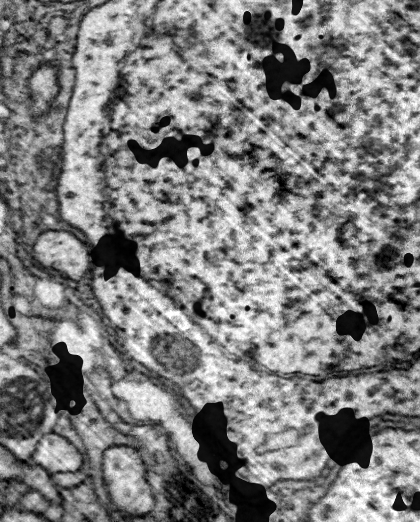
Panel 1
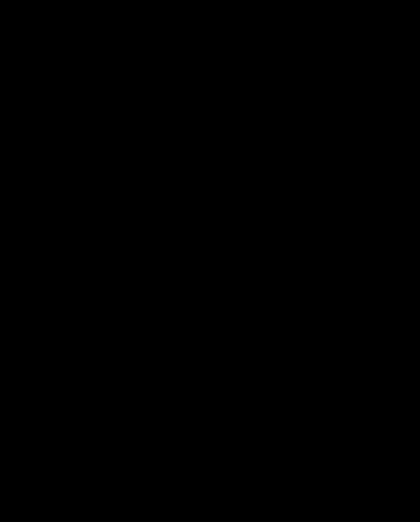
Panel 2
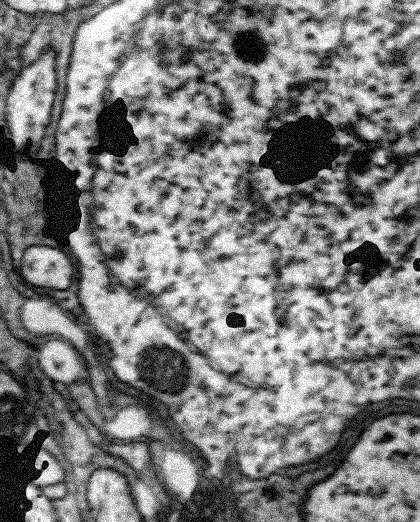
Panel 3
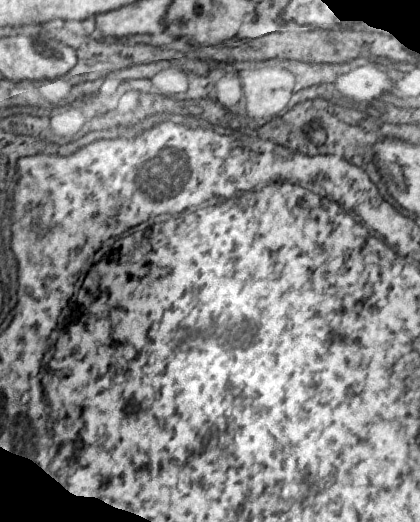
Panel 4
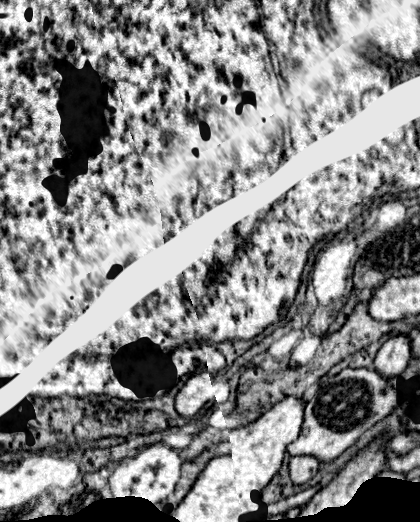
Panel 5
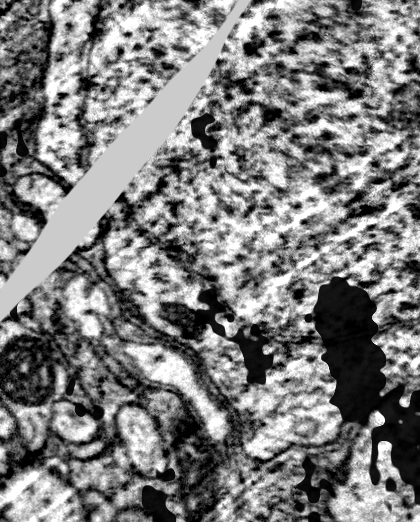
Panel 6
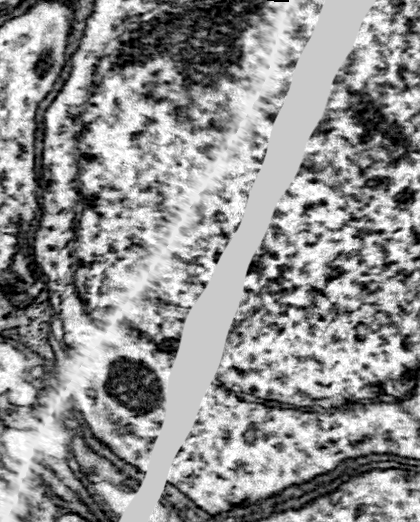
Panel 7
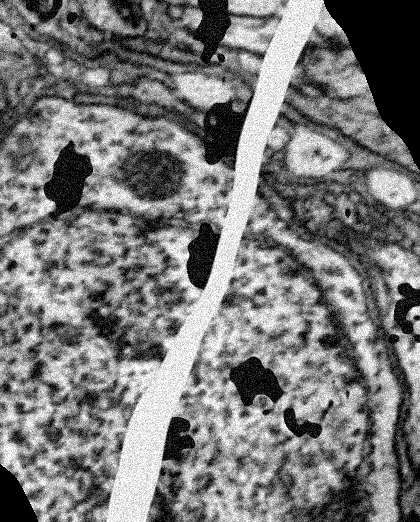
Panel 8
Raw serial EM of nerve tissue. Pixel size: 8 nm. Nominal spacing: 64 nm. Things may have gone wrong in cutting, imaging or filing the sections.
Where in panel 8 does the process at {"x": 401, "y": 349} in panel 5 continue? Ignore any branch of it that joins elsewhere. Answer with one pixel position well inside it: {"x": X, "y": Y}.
{"x": 253, "y": 35}

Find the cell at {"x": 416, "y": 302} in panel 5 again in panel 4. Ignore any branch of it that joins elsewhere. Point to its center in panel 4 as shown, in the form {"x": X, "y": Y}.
{"x": 20, "y": 57}

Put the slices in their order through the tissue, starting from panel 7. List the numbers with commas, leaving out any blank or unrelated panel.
7, 8, 4, 3, 1, 6, 5

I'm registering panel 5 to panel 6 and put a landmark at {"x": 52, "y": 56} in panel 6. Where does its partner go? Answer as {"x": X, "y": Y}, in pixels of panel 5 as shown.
{"x": 50, "y": 389}

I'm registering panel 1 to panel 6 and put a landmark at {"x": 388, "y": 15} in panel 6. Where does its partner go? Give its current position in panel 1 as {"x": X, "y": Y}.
{"x": 376, "y": 46}

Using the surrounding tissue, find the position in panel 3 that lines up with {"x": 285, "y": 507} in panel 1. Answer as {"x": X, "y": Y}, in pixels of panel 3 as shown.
{"x": 296, "y": 494}

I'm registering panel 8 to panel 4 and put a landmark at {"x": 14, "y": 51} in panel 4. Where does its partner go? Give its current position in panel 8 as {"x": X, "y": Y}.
{"x": 101, "y": 2}

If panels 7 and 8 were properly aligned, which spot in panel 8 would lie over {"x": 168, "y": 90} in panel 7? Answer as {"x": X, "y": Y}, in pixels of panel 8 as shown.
{"x": 301, "y": 474}

